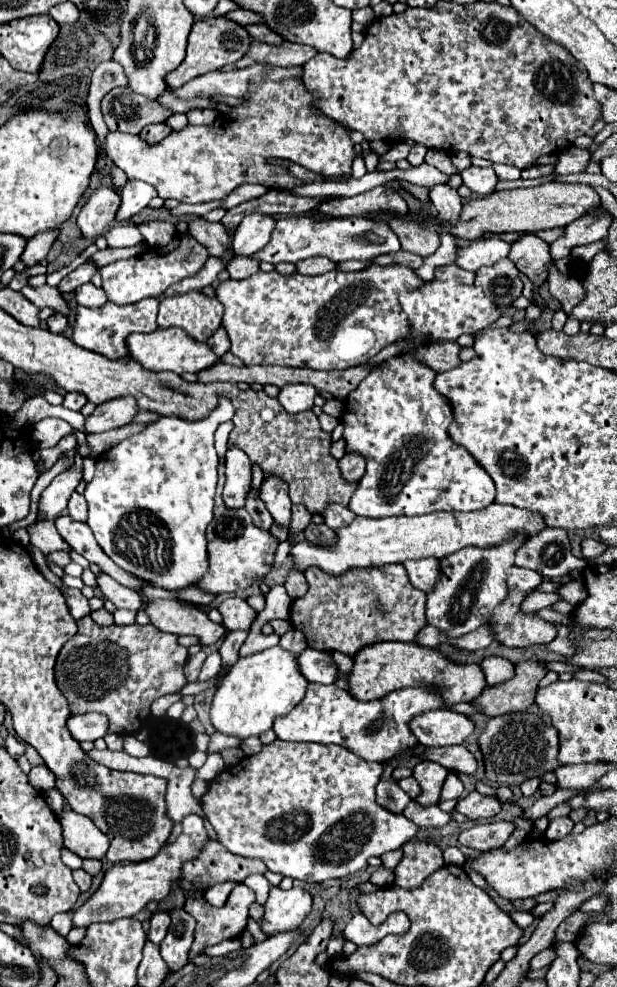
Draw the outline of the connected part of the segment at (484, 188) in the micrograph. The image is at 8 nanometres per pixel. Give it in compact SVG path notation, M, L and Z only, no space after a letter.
M469 166L467 170L461 172L461 178L463 178L463 184L479 196L487 196L487 194L495 192L495 186L497 186L497 176L491 166L489 168Z

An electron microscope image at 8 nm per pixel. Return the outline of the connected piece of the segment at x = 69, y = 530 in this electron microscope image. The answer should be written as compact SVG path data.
M63 516L59 520L55 520L55 526L61 534L61 538L75 550L79 552L81 556L85 556L89 562L95 562L103 568L105 574L109 574L111 578L115 578L119 584L139 592L141 584L127 572L123 572L119 566L115 566L109 556L99 548L99 544L95 542L93 538L93 532L91 528L85 524L85 522L77 522L77 520L71 520L69 516Z

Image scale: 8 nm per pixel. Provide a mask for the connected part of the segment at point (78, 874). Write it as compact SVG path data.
M77 868L77 870L73 870L73 880L79 884L79 888L81 888L81 892L85 892L89 886L91 886L91 874L89 872L85 872L83 868Z

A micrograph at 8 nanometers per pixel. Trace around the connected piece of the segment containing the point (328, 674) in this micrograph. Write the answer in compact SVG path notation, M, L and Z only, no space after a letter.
M305 648L297 656L297 664L299 664L301 674L309 682L333 684L337 680L337 666L331 660L331 656L325 654L325 652L319 652L319 650L313 650L313 648Z

